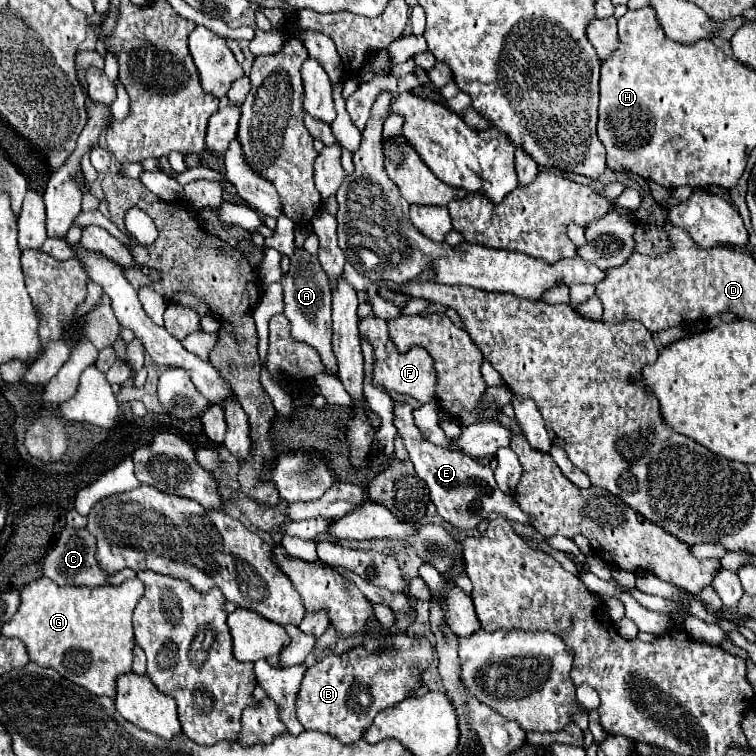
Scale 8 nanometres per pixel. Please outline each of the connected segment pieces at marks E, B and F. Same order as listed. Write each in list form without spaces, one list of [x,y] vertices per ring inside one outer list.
[[[395,404],[395,426],[399,430],[399,436],[403,438],[403,444],[415,466],[415,472],[427,484],[431,502],[437,506],[437,514],[443,520],[451,522],[459,530],[475,528],[481,520],[485,520],[493,512],[503,514],[505,518],[517,520],[517,522],[531,520],[529,514],[525,514],[519,508],[519,504],[513,500],[511,494],[505,494],[499,490],[499,486],[493,478],[493,470],[489,466],[477,464],[473,458],[469,458],[463,452],[439,448],[437,444],[429,444],[427,440],[423,440],[419,428],[415,428],[413,408],[409,404]]]
[[[399,628],[389,630],[391,646],[381,650],[365,650],[355,646],[343,654],[329,654],[311,666],[297,692],[297,718],[307,730],[317,730],[353,744],[371,726],[375,714],[413,696],[423,684],[423,674],[435,658],[435,648],[425,636],[409,634]]]
[[[367,316],[359,320],[359,332],[373,346],[373,380],[371,382],[375,388],[381,388],[385,392],[395,390],[397,394],[411,396],[421,404],[431,402],[435,398],[435,384],[437,384],[435,366],[433,366],[431,354],[423,346],[413,346],[407,352],[399,352],[387,332],[387,322],[375,316]]]

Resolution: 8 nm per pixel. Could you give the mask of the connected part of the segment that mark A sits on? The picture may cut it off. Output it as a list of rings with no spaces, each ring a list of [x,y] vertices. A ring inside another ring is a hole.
[[[295,248],[291,256],[291,268],[285,276],[281,276],[279,282],[285,292],[283,314],[291,322],[291,336],[313,346],[319,352],[323,364],[331,372],[337,372],[335,356],[331,352],[331,288],[327,284],[327,276],[323,276],[323,268],[319,268],[317,254],[309,254],[305,248]]]

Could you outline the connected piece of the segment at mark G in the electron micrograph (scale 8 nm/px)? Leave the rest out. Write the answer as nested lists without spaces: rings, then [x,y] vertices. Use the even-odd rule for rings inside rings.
[[[39,578],[21,590],[17,614],[1,626],[7,638],[25,642],[31,662],[55,668],[67,680],[87,688],[93,694],[115,698],[115,678],[131,672],[133,664],[133,610],[143,598],[143,584],[133,578],[123,584],[103,584],[99,588],[59,586],[53,580]]]

